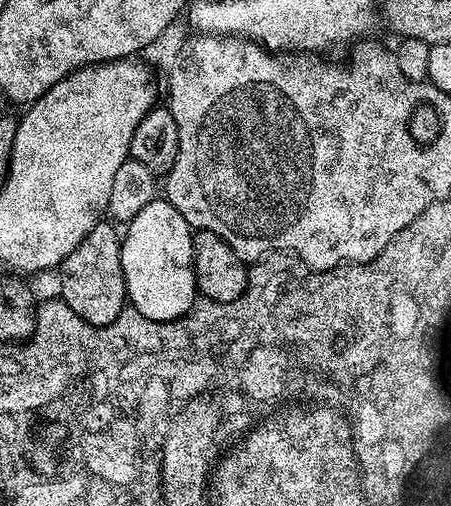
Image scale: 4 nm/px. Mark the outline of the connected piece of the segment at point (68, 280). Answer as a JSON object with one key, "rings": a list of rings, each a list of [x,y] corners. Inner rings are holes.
{"rings":[[[101,222],[93,226],[90,234],[86,234],[86,238],[82,238],[82,242],[78,242],[78,246],[74,246],[74,250],[70,250],[70,254],[60,263],[58,269],[58,275],[60,275],[59,299],[64,300],[66,306],[70,306],[70,310],[74,310],[74,314],[78,314],[78,318],[82,318],[94,326],[106,326],[110,322],[114,322],[118,318],[118,314],[126,307],[124,271],[120,253],[122,236],[119,231],[115,232],[111,228],[111,226],[113,227],[111,223],[108,223],[109,225],[107,223]]]}

